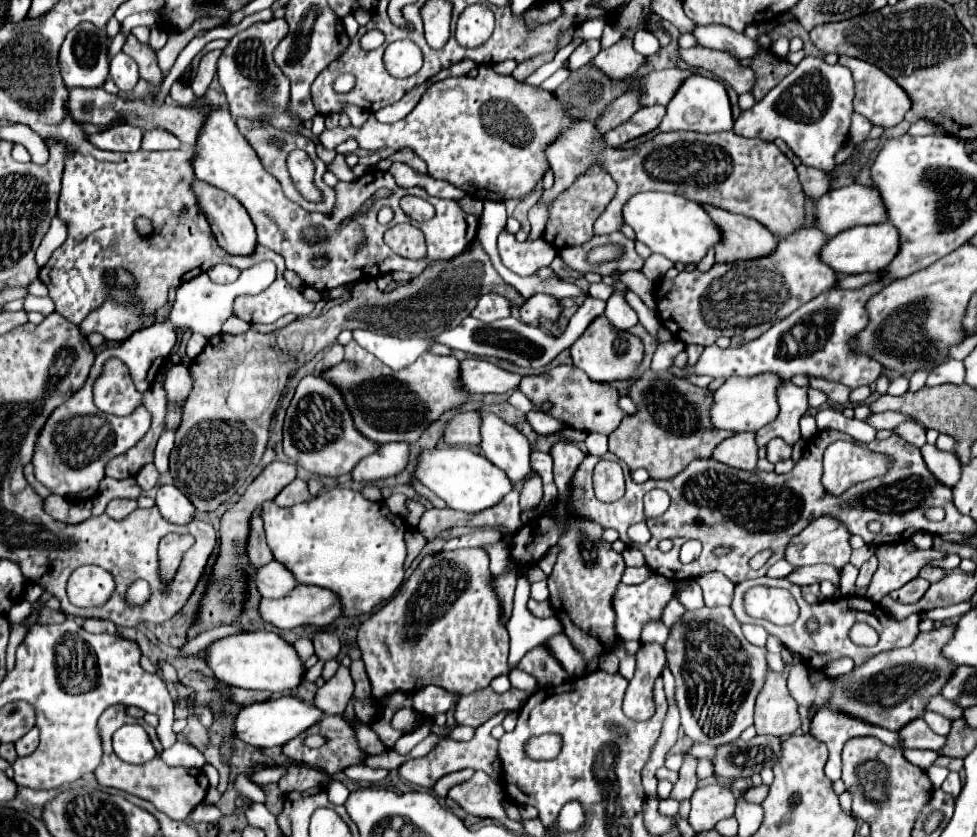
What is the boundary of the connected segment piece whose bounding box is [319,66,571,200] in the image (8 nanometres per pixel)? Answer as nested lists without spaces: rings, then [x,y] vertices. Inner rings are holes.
[[[479,66],[477,78],[457,76],[435,82],[421,96],[419,104],[413,108],[407,118],[395,124],[379,124],[373,116],[363,124],[363,128],[333,128],[325,130],[319,136],[319,142],[327,150],[335,150],[347,138],[355,138],[359,148],[363,150],[379,150],[379,148],[411,148],[419,158],[427,162],[427,172],[433,178],[449,180],[453,186],[465,190],[469,196],[479,200],[507,200],[529,194],[535,184],[543,178],[549,168],[545,158],[547,142],[563,132],[563,126],[569,126],[571,116],[565,114],[563,106],[553,98],[551,92],[539,90],[535,86],[525,86],[515,82],[513,76],[501,76],[493,72],[491,66]]]

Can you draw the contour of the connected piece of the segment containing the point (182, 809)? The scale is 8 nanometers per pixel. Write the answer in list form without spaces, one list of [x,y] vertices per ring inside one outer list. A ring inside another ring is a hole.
[[[115,706],[115,708],[107,708],[107,712],[103,712],[103,716],[97,722],[97,728],[99,728],[101,744],[103,744],[103,760],[97,766],[95,776],[97,776],[97,782],[101,786],[111,786],[111,788],[135,794],[143,800],[149,800],[159,812],[171,816],[171,820],[185,820],[193,812],[193,808],[205,800],[205,794],[207,794],[207,788],[209,788],[205,772],[203,770],[185,770],[185,768],[167,766],[159,756],[163,752],[163,746],[161,746],[161,742],[155,734],[155,728],[149,726],[143,718],[139,718],[139,720],[131,718],[131,716],[125,714],[125,706]],[[123,724],[141,724],[143,726],[143,730],[149,734],[149,738],[151,738],[151,742],[157,750],[157,756],[153,760],[149,760],[145,764],[127,764],[121,758],[117,758],[117,754],[113,752],[113,746],[111,746],[111,736]]]

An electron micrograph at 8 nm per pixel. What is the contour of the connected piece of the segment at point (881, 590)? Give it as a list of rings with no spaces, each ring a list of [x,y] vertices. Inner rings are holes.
[[[889,544],[889,546],[879,546],[875,550],[875,556],[879,566],[871,578],[865,598],[879,604],[883,596],[913,580],[929,558],[937,558],[937,552],[919,550],[909,554],[903,544]]]

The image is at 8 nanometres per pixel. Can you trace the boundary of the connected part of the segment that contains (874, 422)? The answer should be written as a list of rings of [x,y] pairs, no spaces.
[[[881,412],[881,414],[873,414],[869,418],[869,422],[875,430],[891,430],[893,426],[897,426],[905,420],[911,420],[911,418],[905,418],[903,414],[897,414],[897,412]]]

